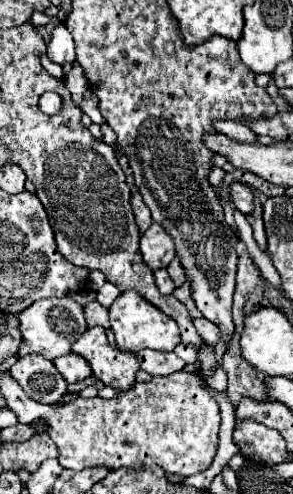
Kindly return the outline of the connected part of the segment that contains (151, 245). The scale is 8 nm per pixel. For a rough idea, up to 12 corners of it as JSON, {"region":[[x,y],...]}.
{"region":[[153,222],[141,236],[143,262],[155,272],[175,256],[173,238]]}

